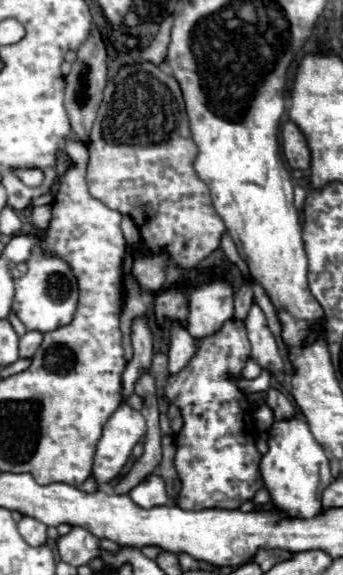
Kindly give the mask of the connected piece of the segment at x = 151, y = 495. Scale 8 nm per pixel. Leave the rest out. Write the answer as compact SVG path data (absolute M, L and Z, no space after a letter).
M151 474L143 482L139 482L129 492L129 498L141 508L155 508L155 506L163 506L169 502L165 494L165 482L157 474Z

